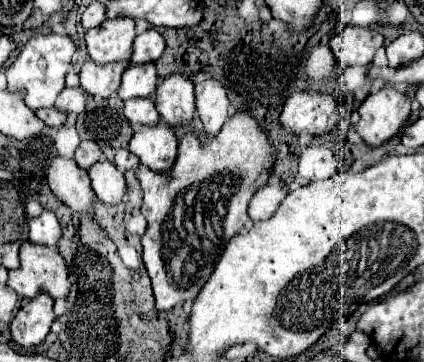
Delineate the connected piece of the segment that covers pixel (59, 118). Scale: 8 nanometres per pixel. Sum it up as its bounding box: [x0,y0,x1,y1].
[35,106,67,126]

